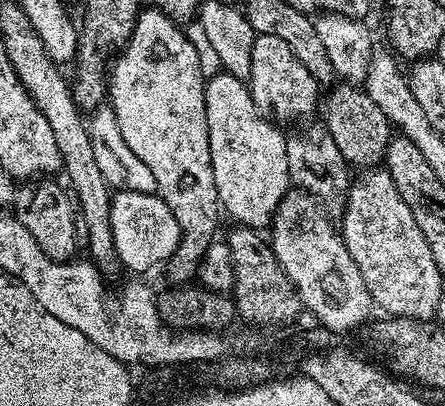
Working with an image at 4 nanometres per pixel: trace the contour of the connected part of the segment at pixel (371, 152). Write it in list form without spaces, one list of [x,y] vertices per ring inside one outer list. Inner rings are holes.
[[[341,83],[338,86],[338,89],[331,90],[326,97],[325,94],[323,97],[323,109],[325,105],[323,124],[325,129],[331,135],[331,139],[335,139],[335,147],[339,147],[343,159],[350,166],[356,167],[358,165],[358,170],[361,171],[368,171],[380,166],[384,162],[385,152],[389,146],[391,136],[391,126],[387,115],[383,115],[383,111],[379,111],[379,107],[375,104],[375,99],[371,99],[371,95],[367,95],[364,88],[348,83]]]

